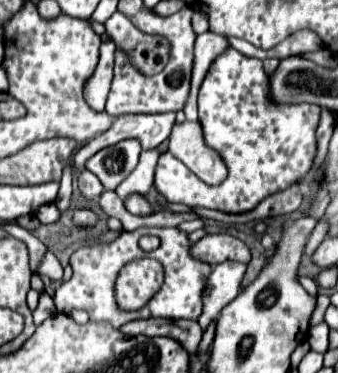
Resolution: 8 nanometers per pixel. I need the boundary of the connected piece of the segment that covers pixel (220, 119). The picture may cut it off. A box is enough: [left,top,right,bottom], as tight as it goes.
[154,49,320,215]

